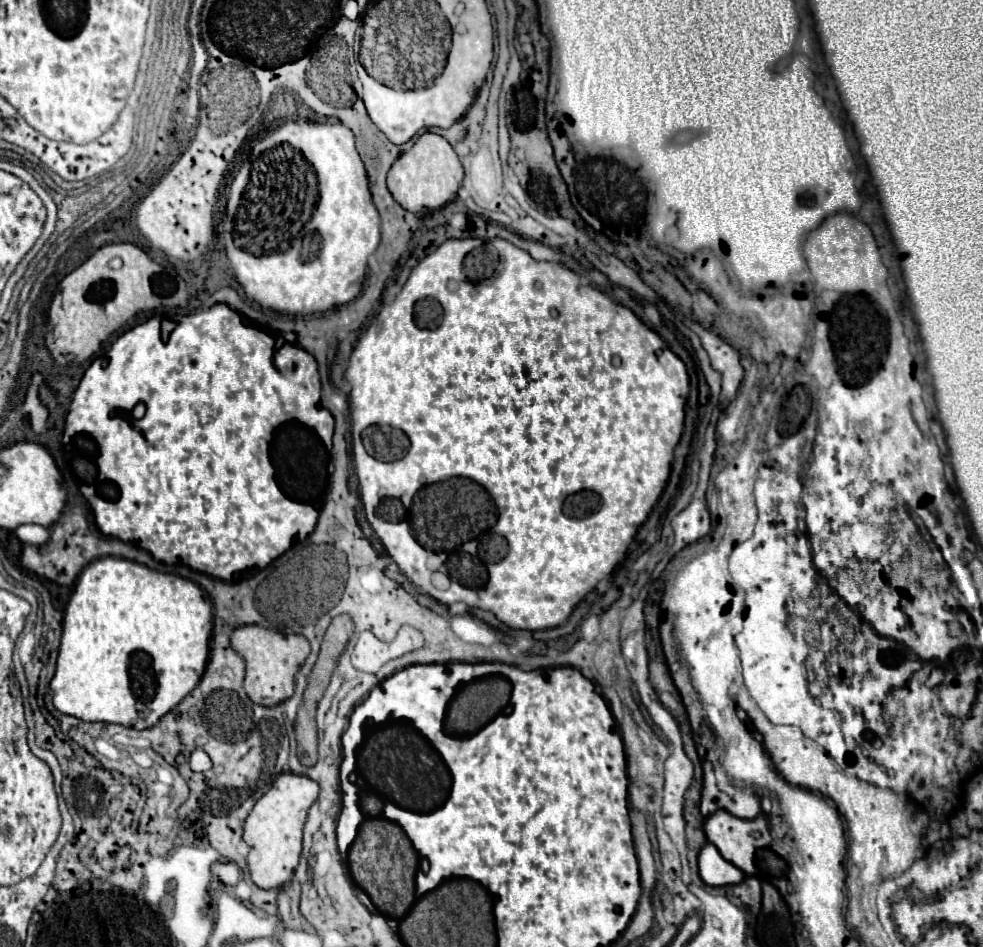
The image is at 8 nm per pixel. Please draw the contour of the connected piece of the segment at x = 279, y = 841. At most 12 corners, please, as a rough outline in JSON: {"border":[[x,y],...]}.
{"border":[[280,773],[244,823],[262,889],[292,879],[320,787]]}

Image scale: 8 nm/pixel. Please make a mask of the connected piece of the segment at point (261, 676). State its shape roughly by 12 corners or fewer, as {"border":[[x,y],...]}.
{"border":[[260,625],[234,629],[244,689],[274,707],[294,693],[310,653],[302,635]]}

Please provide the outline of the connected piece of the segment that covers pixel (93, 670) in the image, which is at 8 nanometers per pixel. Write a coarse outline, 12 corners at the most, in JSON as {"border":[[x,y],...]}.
{"border":[[100,557],[62,619],[52,701],[146,729],[200,681],[212,603]]}

